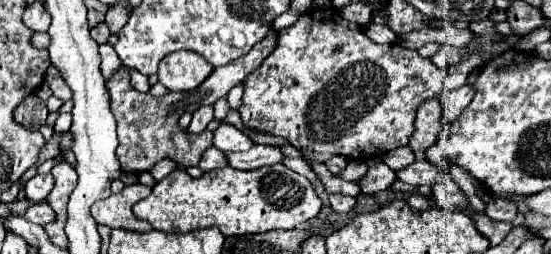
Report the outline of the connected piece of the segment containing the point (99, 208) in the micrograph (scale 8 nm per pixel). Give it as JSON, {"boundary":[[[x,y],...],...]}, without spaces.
{"boundary":[[[135,183],[127,185],[121,193],[111,195],[105,201],[97,201],[91,207],[91,215],[100,225],[107,225],[111,229],[125,229],[125,231],[135,231],[135,233],[147,233],[153,229],[147,221],[139,221],[131,207],[147,197],[151,193],[149,187]]]}

